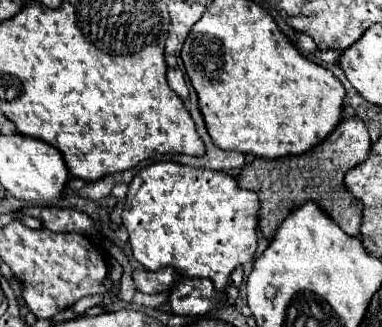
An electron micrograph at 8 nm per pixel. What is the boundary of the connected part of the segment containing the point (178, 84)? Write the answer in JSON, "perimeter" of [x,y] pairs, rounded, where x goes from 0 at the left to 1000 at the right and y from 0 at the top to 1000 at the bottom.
{"perimeter":[[[440,202],[440,214],[435,214],[435,239],[440,239],[440,257],[445,257],[445,269],[487,312],[492,306],[492,263],[487,263],[487,251],[482,251],[482,226],[476,226],[476,214],[471,208],[450,208],[450,202]]]}

